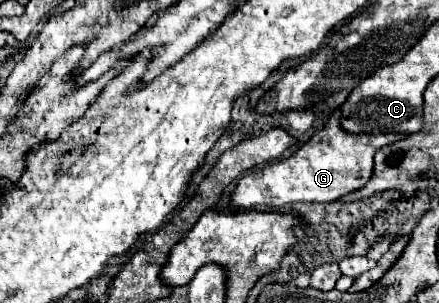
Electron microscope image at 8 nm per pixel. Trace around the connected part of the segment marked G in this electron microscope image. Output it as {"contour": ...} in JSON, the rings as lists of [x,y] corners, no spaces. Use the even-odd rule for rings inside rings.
{"contour":[[[335,109],[325,127],[291,157],[267,165],[263,171],[241,179],[241,183],[231,193],[231,205],[239,209],[253,209],[257,205],[283,207],[293,203],[329,203],[365,185],[373,173],[375,151],[393,143],[397,135],[345,135],[345,131],[341,131],[339,117],[341,111]]]}

